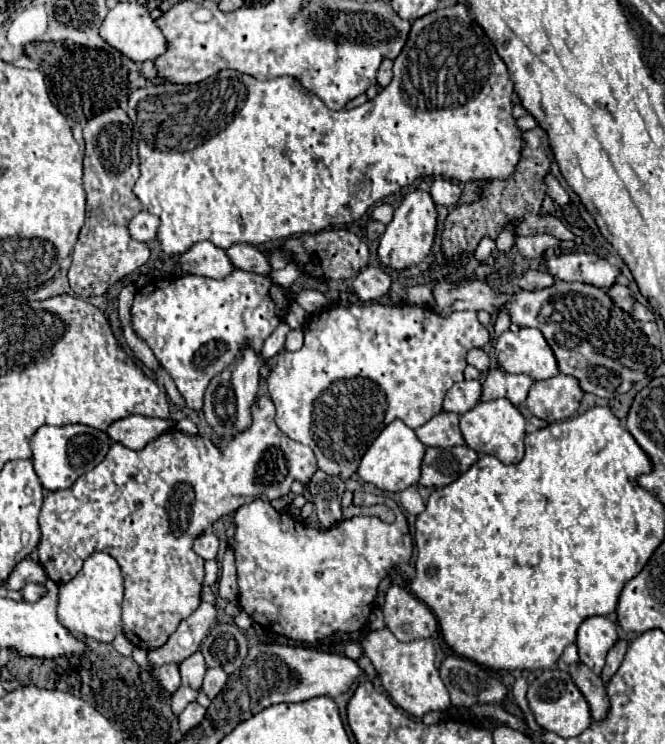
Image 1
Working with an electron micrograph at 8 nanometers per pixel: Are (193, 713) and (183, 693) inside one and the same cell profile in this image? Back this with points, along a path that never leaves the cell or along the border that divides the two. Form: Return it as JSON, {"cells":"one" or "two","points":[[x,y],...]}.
{"cells":"two","points":[[178,715],[182,713],[182,710],[184,710],[184,708],[186,708],[186,706],[190,704],[190,702],[197,701]]}

